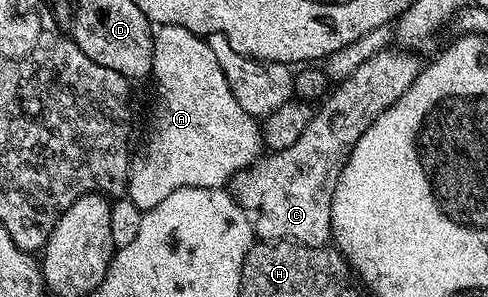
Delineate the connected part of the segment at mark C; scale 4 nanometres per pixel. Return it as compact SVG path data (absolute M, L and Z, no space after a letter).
M384 50L378 52L369 62L361 62L349 78L338 81L333 91L318 105L315 116L309 122L309 127L289 150L271 152L255 161L251 167L241 170L231 180L229 191L235 197L235 201L243 207L243 213L249 218L256 237L263 242L274 242L276 240L290 240L296 244L305 244L309 248L318 248L326 245L332 239L331 234L331 203L337 182L341 178L341 170L353 150L353 146L369 130L369 126L419 76L421 71L421 60L411 50Z

